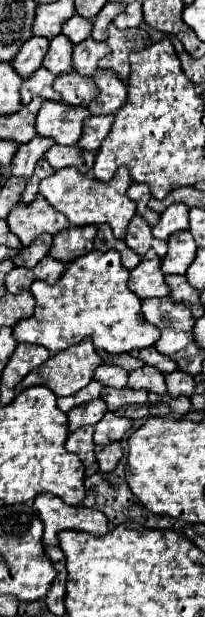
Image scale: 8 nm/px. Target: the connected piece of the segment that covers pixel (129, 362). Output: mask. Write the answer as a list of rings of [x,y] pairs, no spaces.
[[[124,353],[124,355],[116,355],[116,357],[110,355],[110,357],[106,359],[106,363],[116,363],[118,367],[122,367],[122,369],[126,369],[126,371],[134,371],[134,369],[138,369],[138,367],[144,365],[140,359],[134,359],[134,357],[128,355],[128,353]]]

